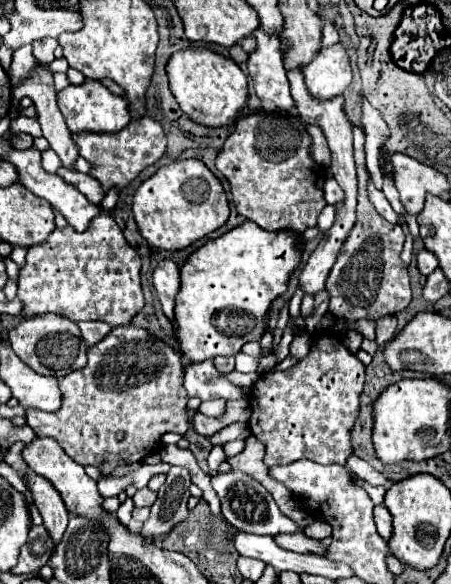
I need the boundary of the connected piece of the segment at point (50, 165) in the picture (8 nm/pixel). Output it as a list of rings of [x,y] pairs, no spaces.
[[[48,149],[48,151],[42,153],[42,167],[44,167],[46,173],[56,173],[60,165],[62,165],[62,163],[58,161],[58,155],[56,155],[52,149]]]

